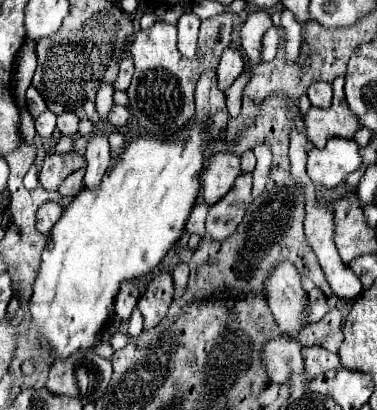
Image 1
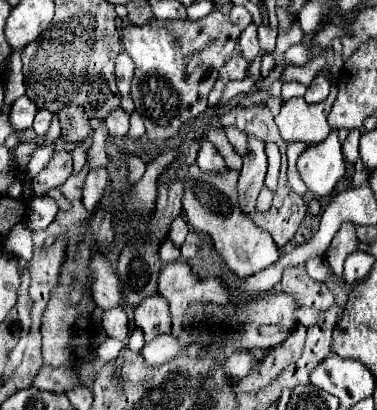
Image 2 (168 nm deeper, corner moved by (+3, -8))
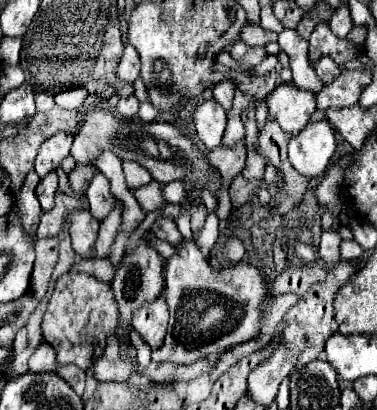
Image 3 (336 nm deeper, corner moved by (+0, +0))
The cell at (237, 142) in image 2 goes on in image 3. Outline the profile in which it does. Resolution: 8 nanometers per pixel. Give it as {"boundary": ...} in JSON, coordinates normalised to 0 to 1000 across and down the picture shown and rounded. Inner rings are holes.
{"boundary":[[[594,195],[584,205],[568,210],[568,244],[599,268],[615,268],[615,244],[621,244],[621,200],[615,195]]]}

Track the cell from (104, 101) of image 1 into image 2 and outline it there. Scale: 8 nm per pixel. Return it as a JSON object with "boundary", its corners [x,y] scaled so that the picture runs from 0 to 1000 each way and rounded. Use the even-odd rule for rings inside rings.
{"boundary":[[[268,298],[268,312],[257,312],[257,317],[247,322],[247,346],[241,346],[241,361],[231,366],[231,405],[236,405],[236,415],[284,400],[279,332],[284,332],[284,312],[279,312],[279,302]]]}

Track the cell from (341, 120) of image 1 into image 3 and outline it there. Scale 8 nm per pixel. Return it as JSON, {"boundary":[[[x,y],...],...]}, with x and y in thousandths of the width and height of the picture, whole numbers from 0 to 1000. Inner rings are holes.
{"boundary":[[[737,205],[732,220],[711,229],[706,254],[743,312],[764,327],[796,322],[838,273],[838,234],[785,220],[780,205]]]}

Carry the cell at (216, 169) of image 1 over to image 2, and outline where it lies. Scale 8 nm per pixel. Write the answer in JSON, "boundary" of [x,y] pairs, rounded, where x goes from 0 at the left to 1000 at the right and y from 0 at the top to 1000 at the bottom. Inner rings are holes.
{"boundary":[[[554,341],[533,346],[528,376],[523,376],[523,400],[544,420],[592,420],[592,415],[602,415],[586,376],[576,371],[576,361]]]}

